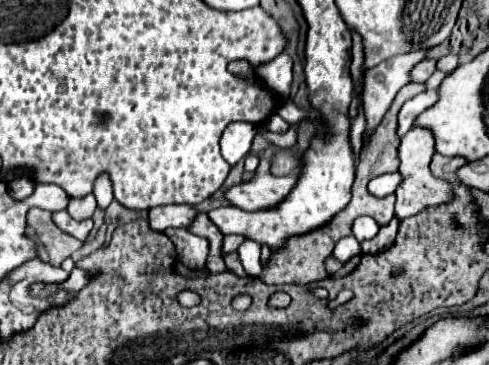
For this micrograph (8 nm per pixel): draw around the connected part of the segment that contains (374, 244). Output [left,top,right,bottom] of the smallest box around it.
[361,219,399,253]

